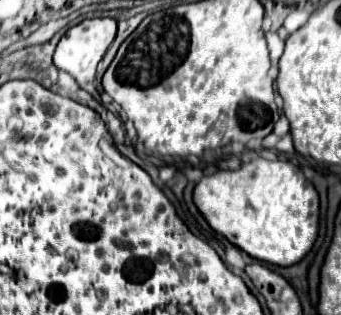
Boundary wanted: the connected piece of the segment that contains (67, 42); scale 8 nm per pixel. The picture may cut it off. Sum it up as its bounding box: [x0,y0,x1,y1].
[53,17,117,97]

